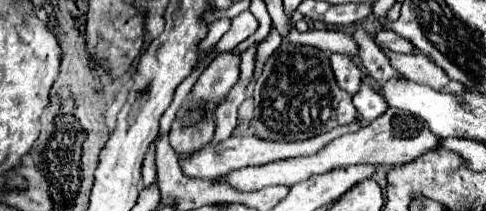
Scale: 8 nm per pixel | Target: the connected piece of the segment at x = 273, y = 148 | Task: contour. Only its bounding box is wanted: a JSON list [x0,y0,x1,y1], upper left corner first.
[182,117,364,179]

